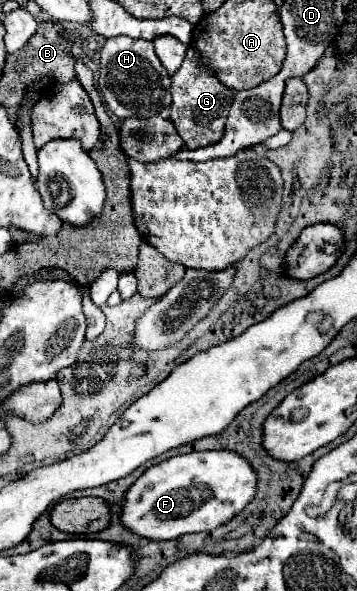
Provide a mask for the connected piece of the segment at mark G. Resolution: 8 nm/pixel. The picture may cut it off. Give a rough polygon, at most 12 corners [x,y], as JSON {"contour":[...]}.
{"contour":[[188,47],[170,119],[188,149],[220,141],[234,91]]}

